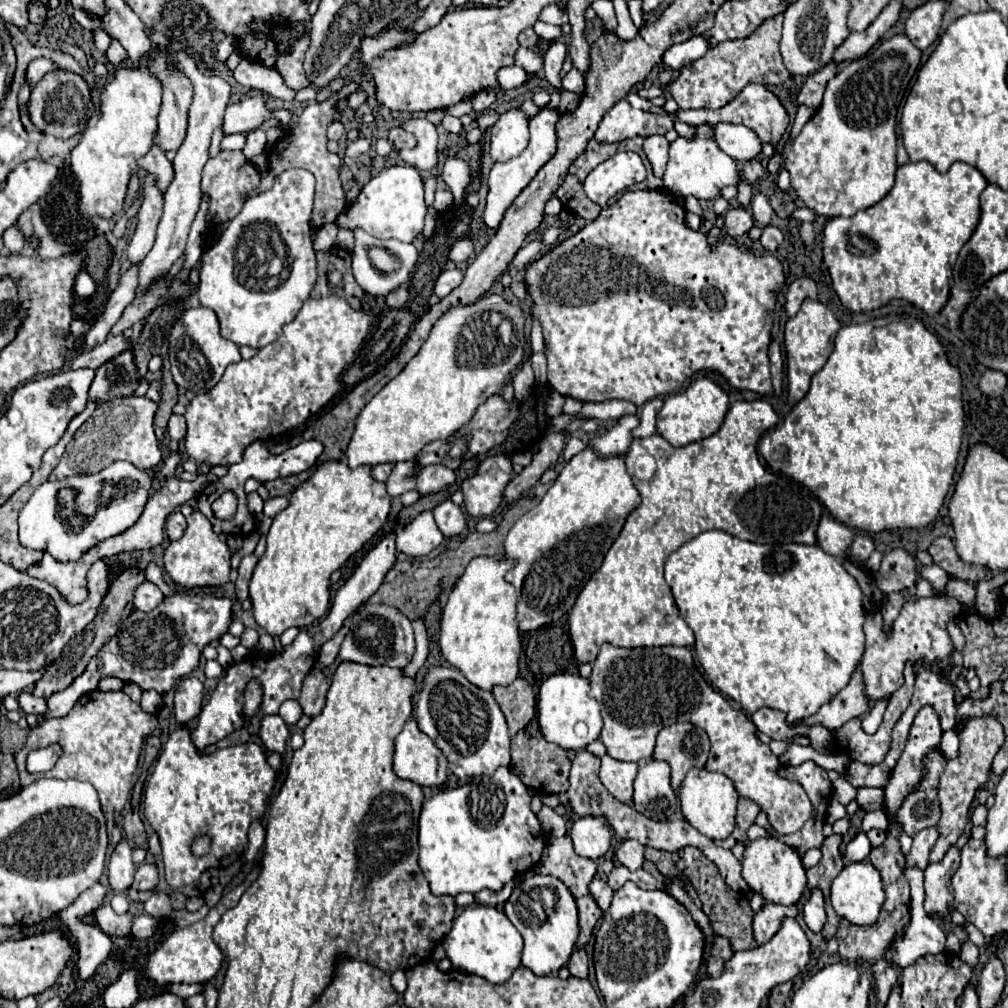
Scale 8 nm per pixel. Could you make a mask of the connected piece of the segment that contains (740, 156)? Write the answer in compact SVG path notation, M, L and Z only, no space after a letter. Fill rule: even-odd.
M718 124L714 126L714 130L718 146L734 160L750 162L762 152L762 140L756 136L754 130L742 124Z

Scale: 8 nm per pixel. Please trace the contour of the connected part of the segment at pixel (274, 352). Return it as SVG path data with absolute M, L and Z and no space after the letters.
M328 296L320 300L308 298L298 312L298 316L284 326L284 334L258 350L258 354L250 360L240 360L236 364L230 364L220 378L220 382L204 392L194 396L194 400L186 408L186 452L196 462L206 462L210 466L222 464L230 466L234 462L240 462L242 452L248 444L256 440L266 440L272 436L278 436L290 428L296 428L304 424L312 414L316 414L324 404L328 404L342 388L340 374L342 370L354 360L356 350L360 344L372 334L376 326L376 318L366 312L356 312L348 306L348 302L340 296Z

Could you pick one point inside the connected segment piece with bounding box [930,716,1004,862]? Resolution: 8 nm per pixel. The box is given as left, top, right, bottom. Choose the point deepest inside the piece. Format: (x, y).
(980, 738)

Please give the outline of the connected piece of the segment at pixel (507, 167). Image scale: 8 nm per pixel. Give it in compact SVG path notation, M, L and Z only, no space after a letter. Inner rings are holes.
M548 104L544 108L538 110L536 116L530 118L530 144L526 146L526 150L504 164L494 164L488 176L488 198L486 198L486 212L484 212L484 222L488 228L496 230L500 226L500 220L506 212L506 208L514 202L514 198L522 192L522 188L526 188L530 184L530 180L536 176L536 172L556 154L556 122L558 122L560 114Z

